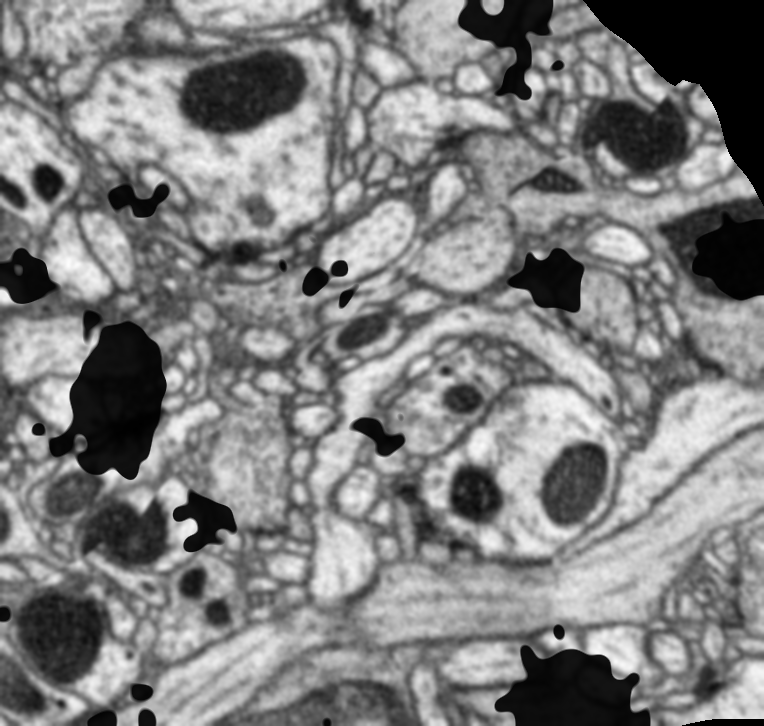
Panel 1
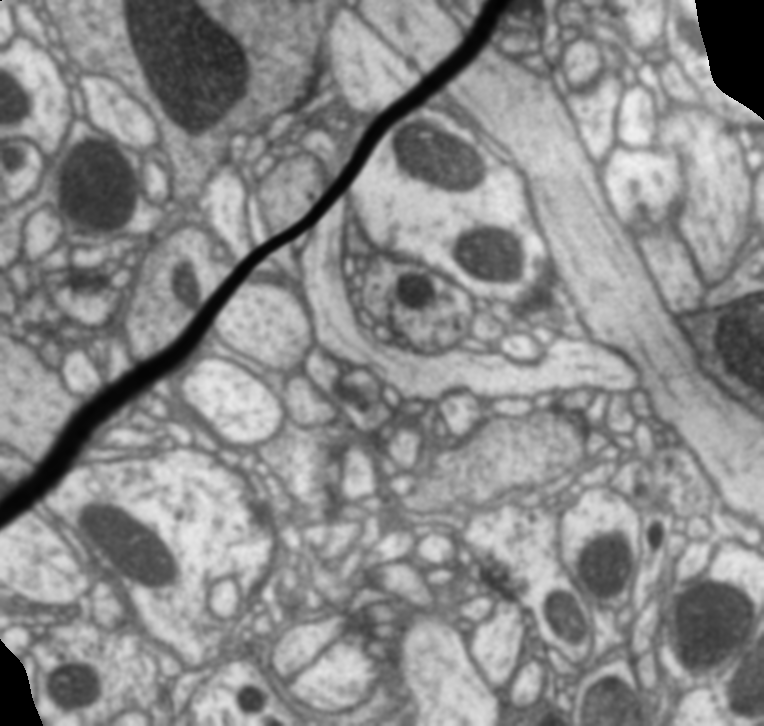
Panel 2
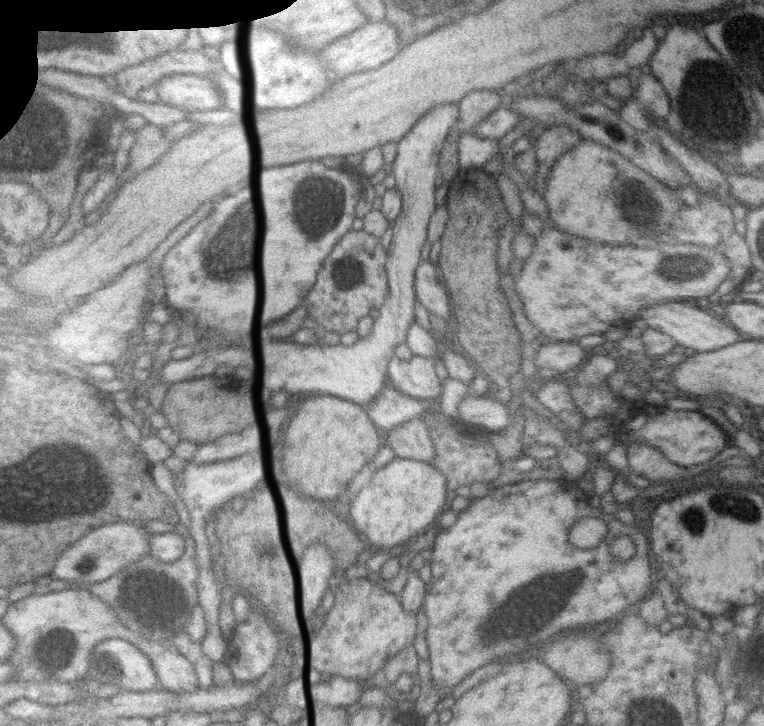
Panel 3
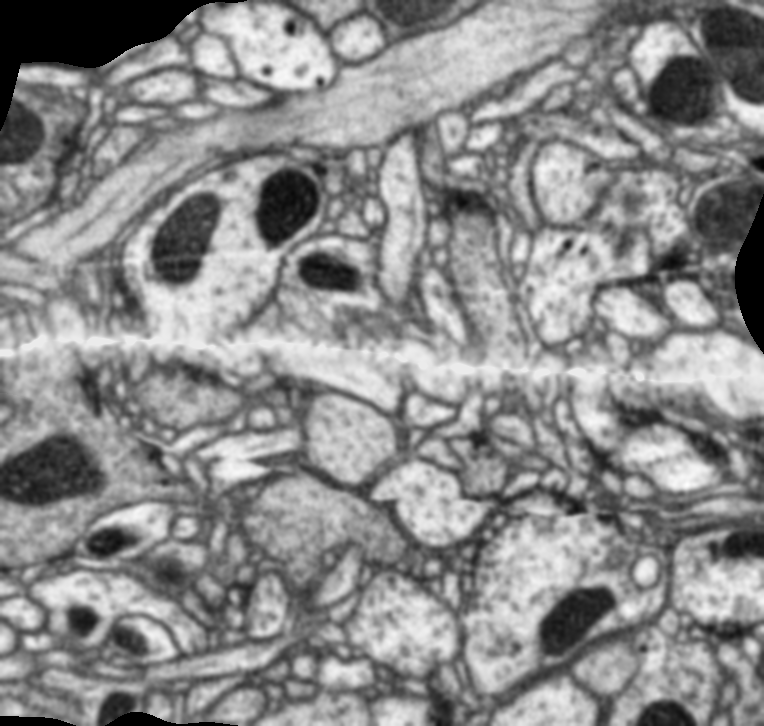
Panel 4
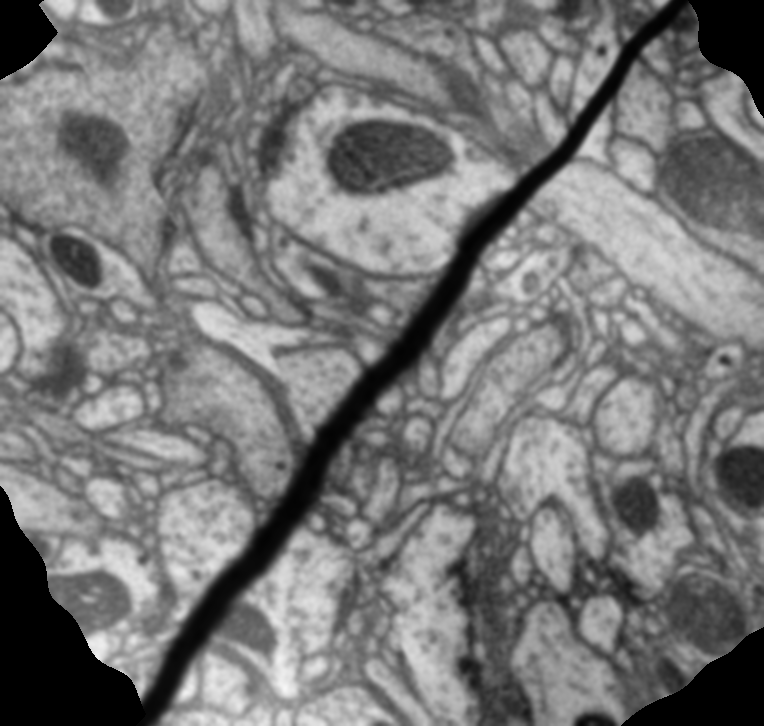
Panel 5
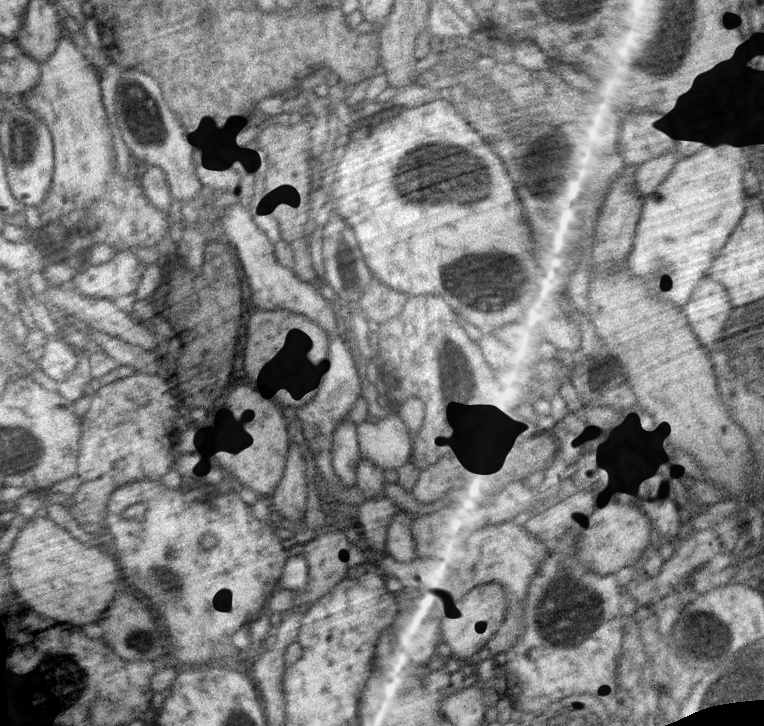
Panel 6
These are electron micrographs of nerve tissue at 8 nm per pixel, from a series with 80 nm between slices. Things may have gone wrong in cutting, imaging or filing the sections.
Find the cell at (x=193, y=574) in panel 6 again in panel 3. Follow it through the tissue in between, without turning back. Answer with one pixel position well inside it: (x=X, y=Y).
(x=499, y=584)

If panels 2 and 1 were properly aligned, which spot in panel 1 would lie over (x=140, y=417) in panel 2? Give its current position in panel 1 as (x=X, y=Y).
(x=367, y=159)

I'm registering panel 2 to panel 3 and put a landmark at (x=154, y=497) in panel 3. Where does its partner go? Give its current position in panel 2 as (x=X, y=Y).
(x=200, y=167)

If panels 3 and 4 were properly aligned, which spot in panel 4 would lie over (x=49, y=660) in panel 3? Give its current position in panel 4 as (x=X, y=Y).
(x=70, y=632)

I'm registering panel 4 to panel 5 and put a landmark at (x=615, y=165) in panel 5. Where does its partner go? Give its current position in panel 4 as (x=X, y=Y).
(x=360, y=52)

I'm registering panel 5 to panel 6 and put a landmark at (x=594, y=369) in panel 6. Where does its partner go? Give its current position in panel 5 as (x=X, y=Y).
(x=576, y=255)

